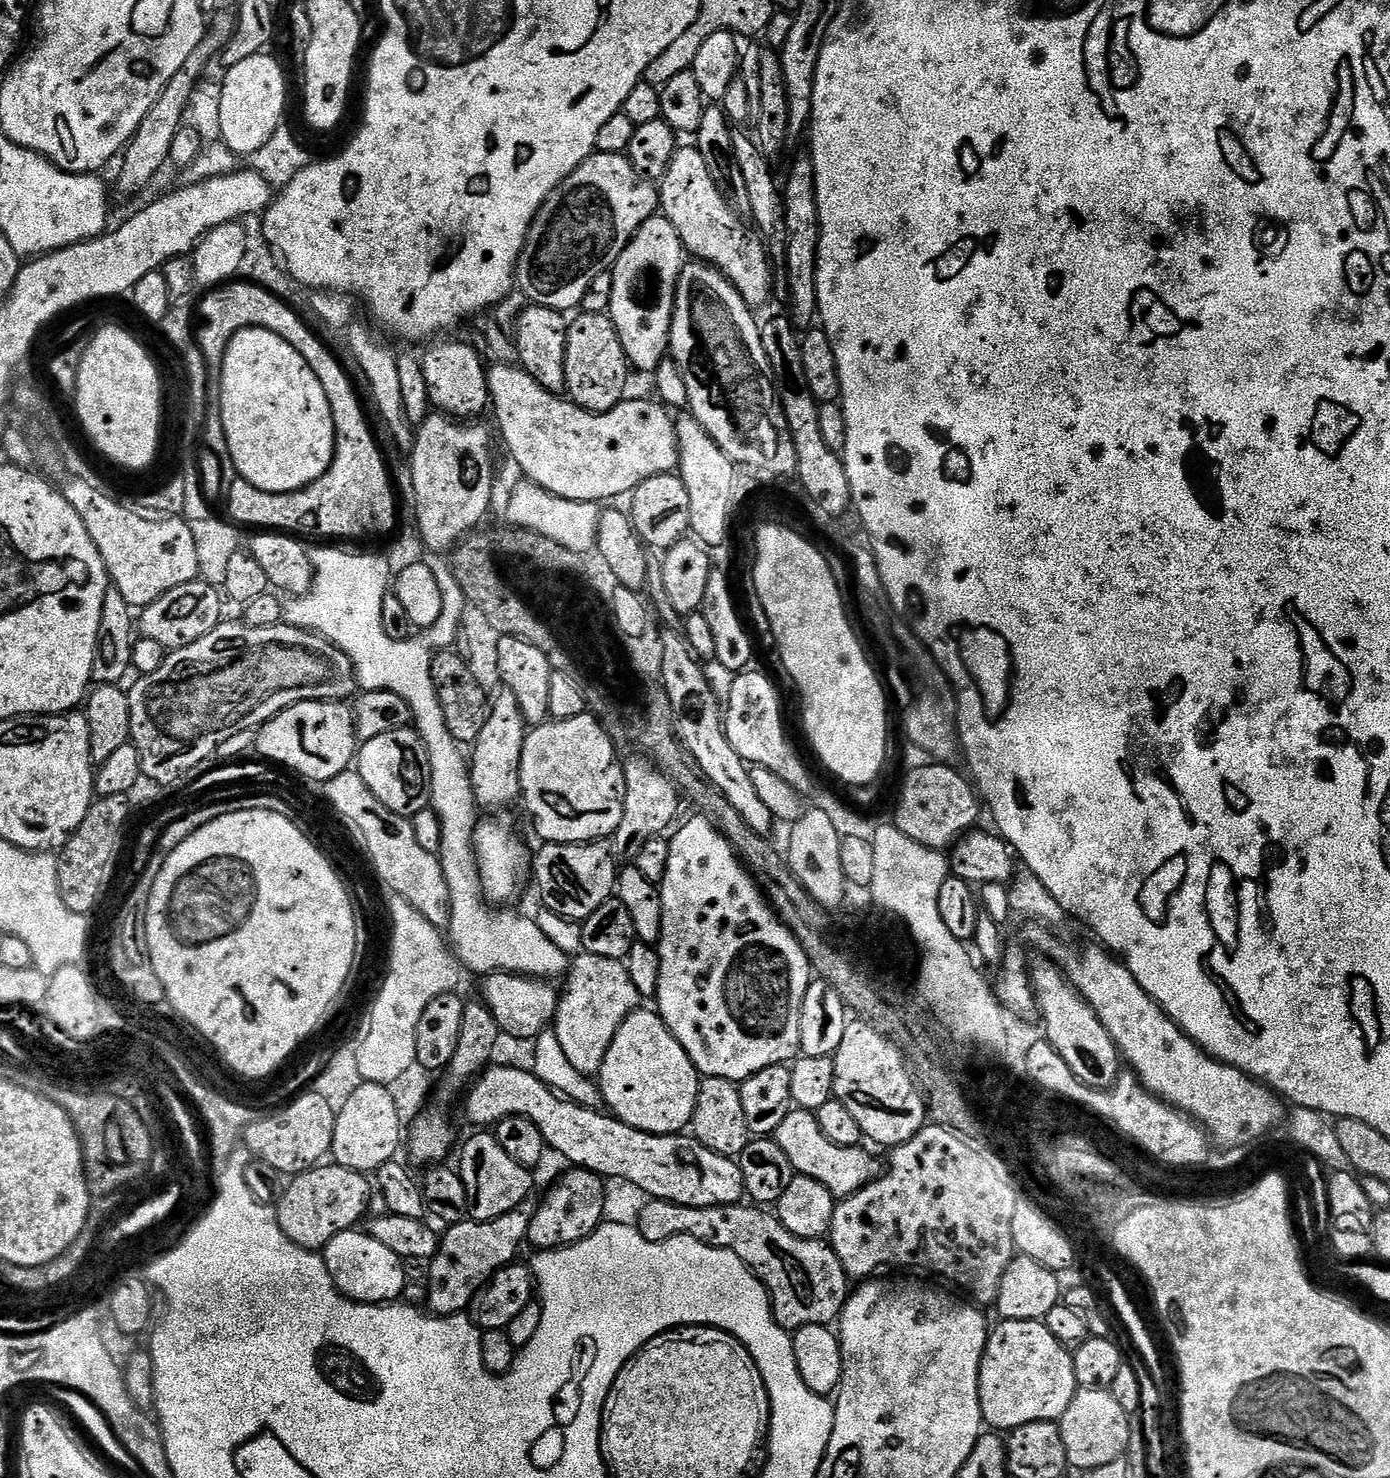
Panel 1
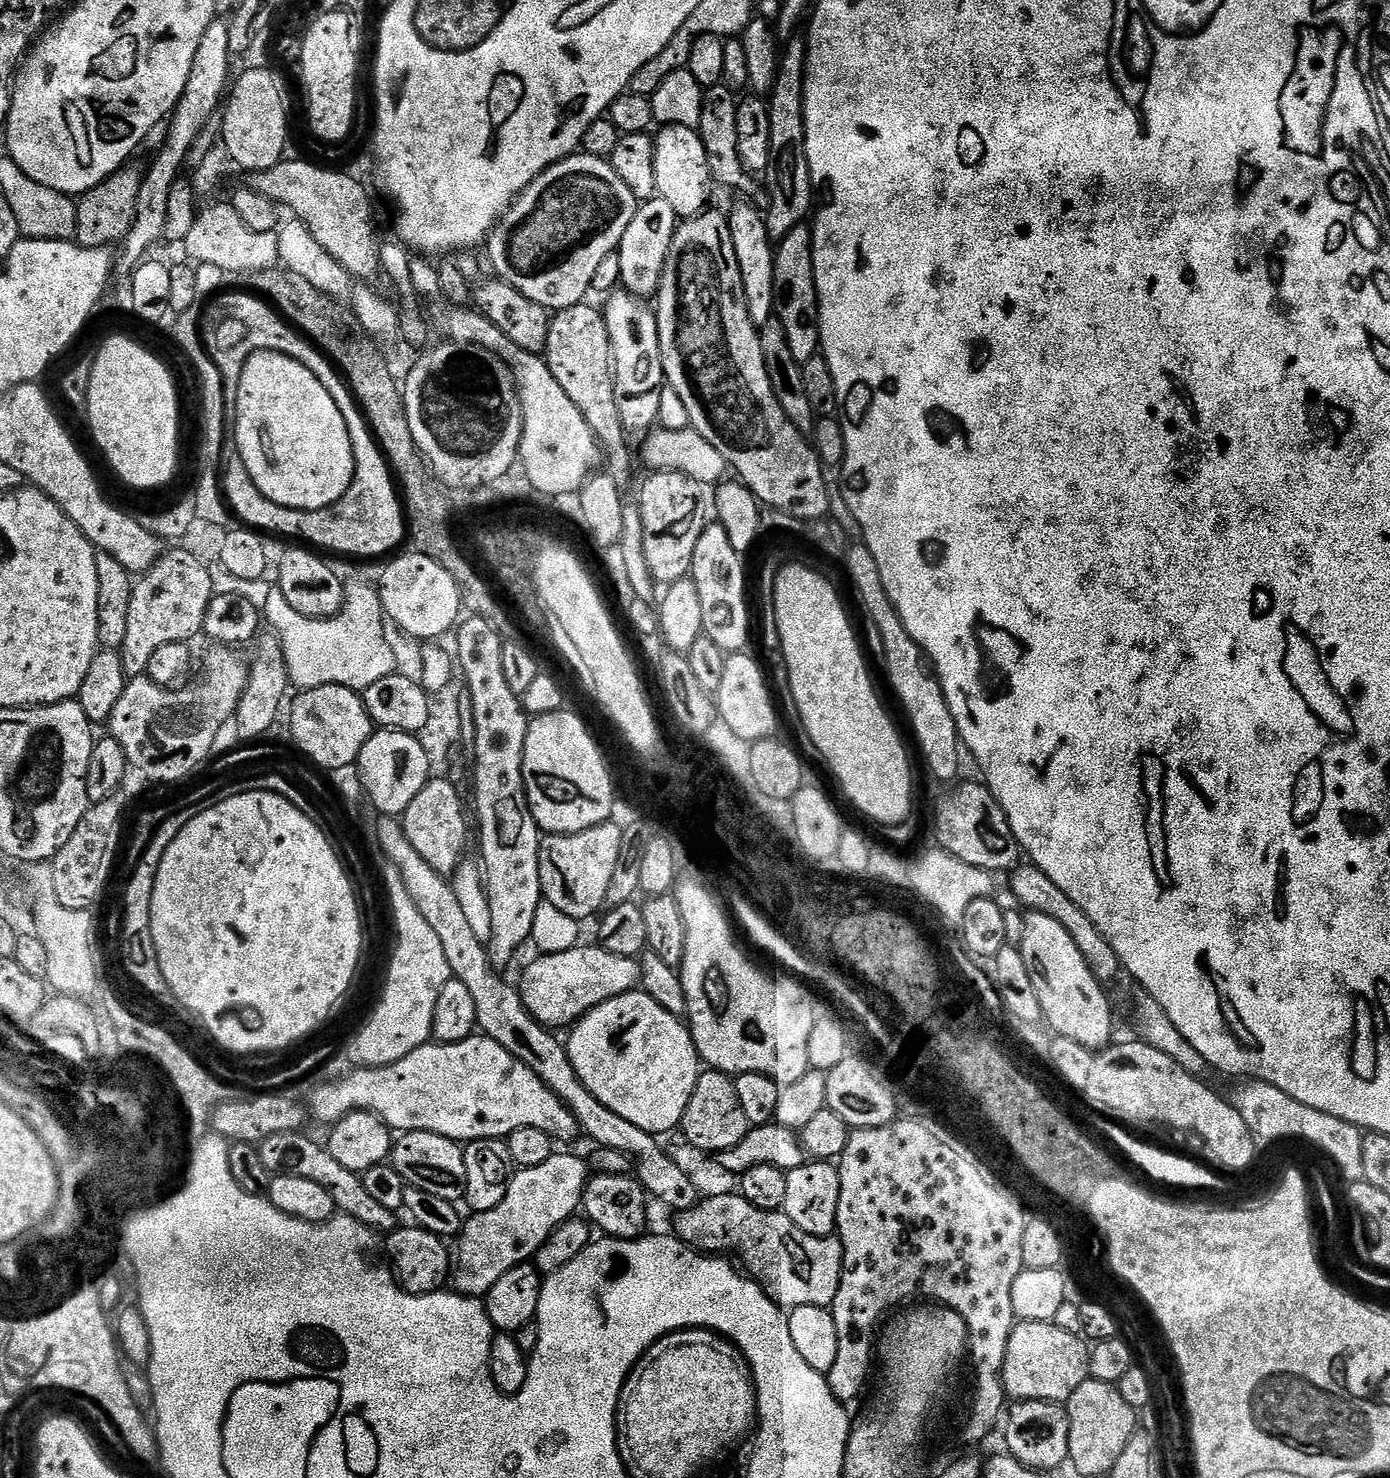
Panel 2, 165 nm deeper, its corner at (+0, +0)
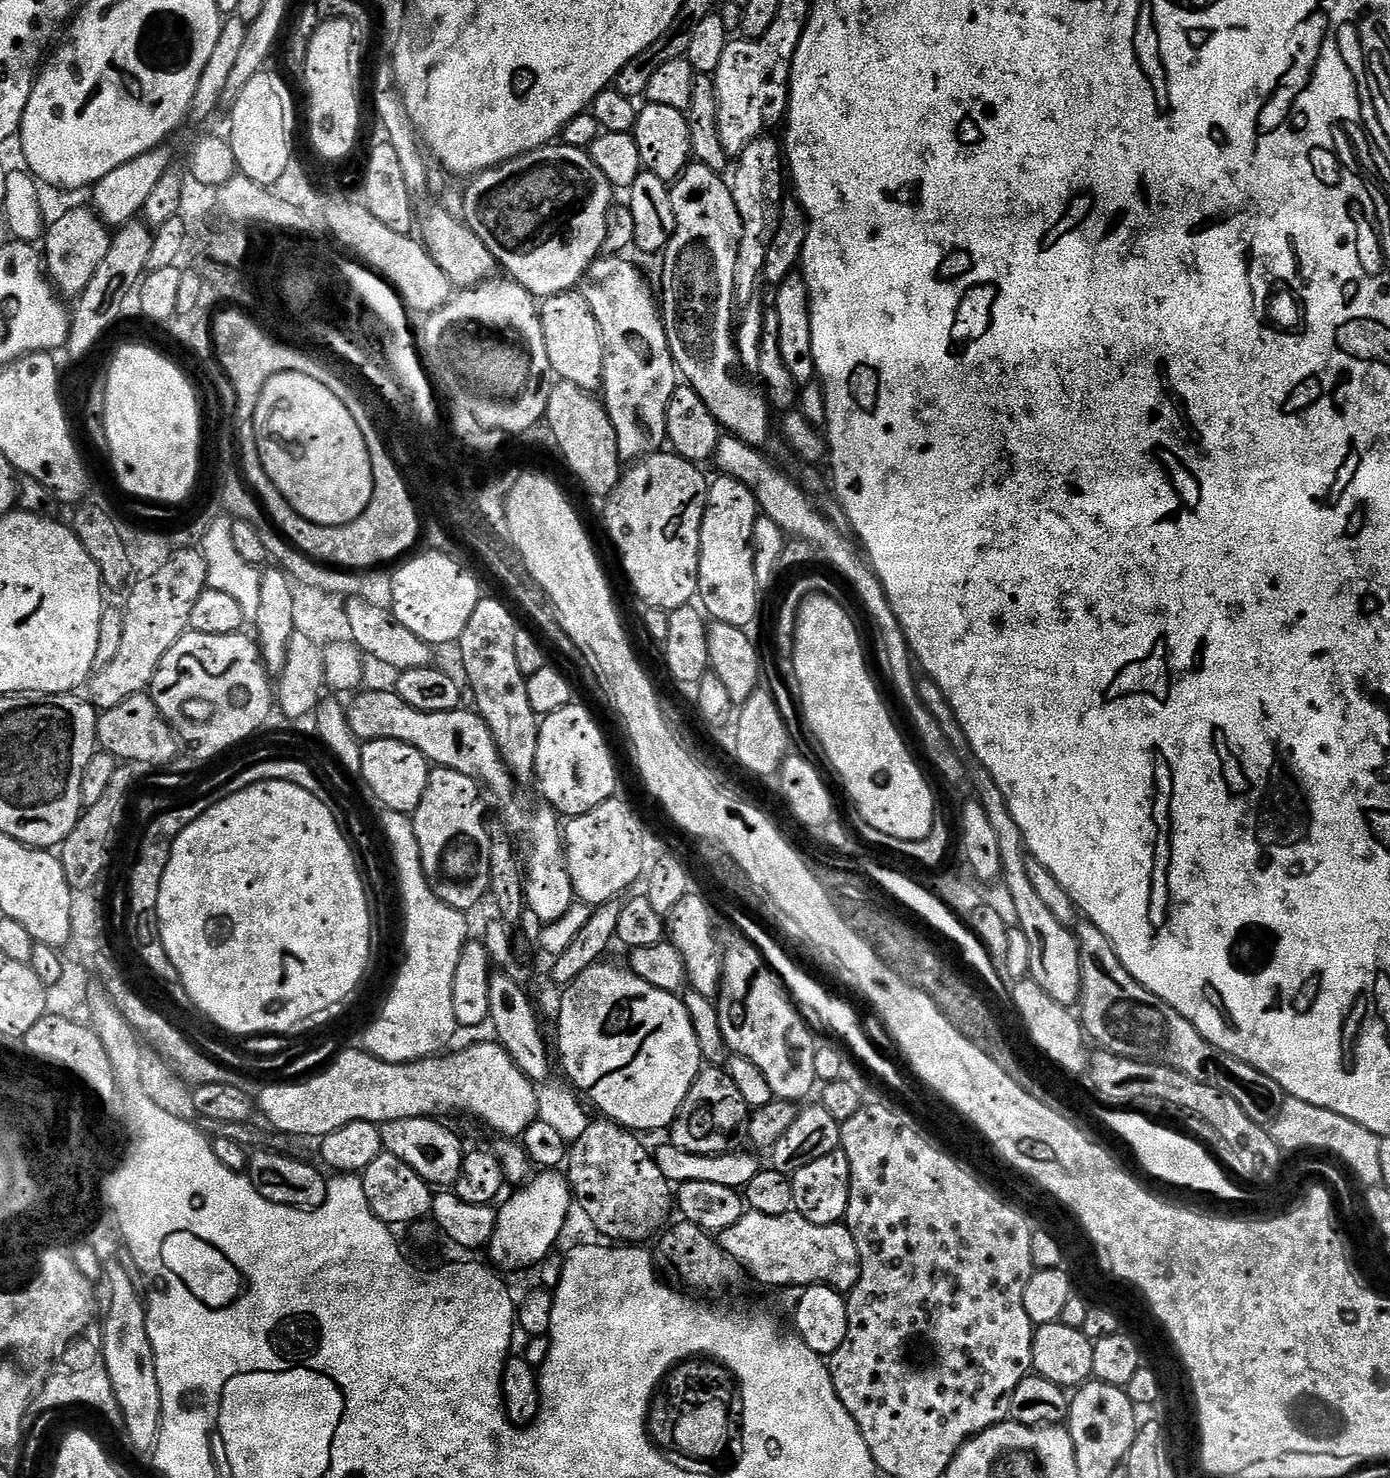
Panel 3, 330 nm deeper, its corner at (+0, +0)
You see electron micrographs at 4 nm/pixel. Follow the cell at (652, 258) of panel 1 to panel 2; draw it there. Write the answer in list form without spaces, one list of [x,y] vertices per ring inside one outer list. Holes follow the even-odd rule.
[[[660,197],[643,201],[636,209],[626,234],[622,234],[619,246],[620,284],[623,291],[632,292],[641,298],[655,297],[660,288],[662,270],[666,266],[666,254],[670,254],[670,242],[678,227],[678,218],[670,204]]]

